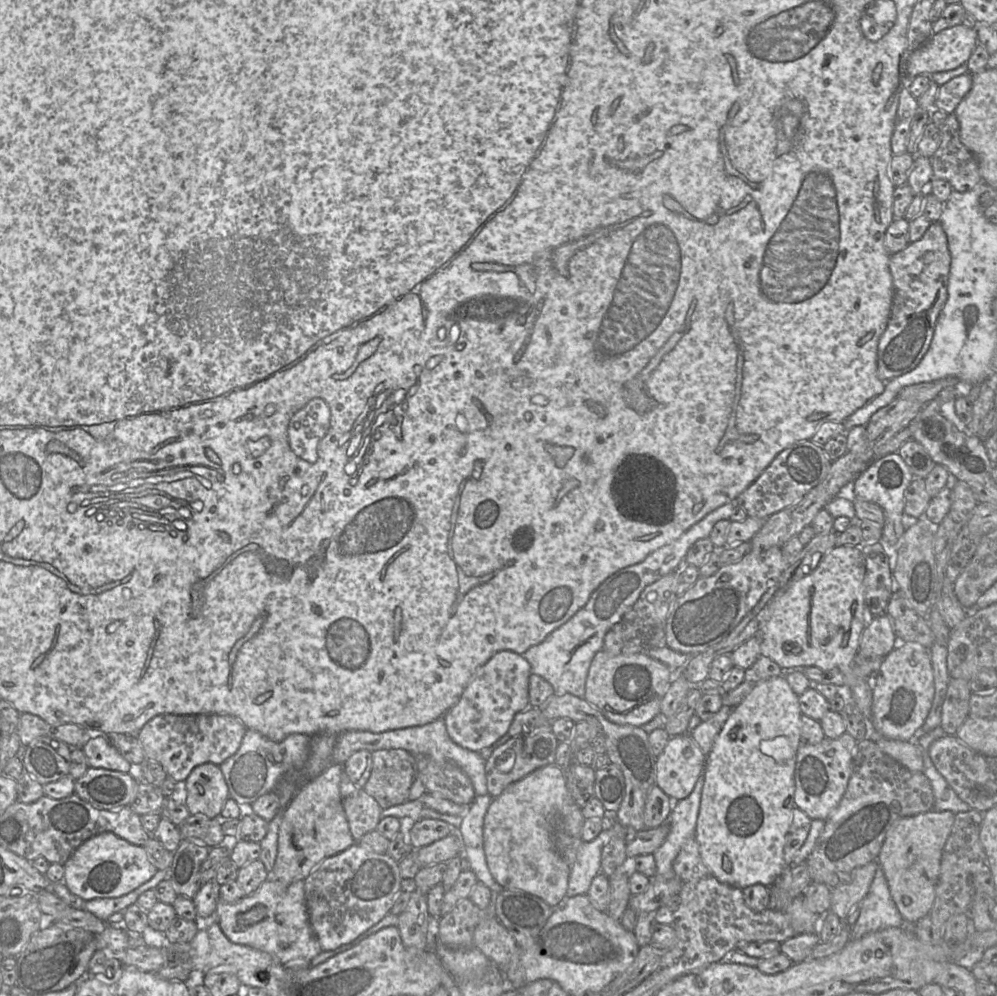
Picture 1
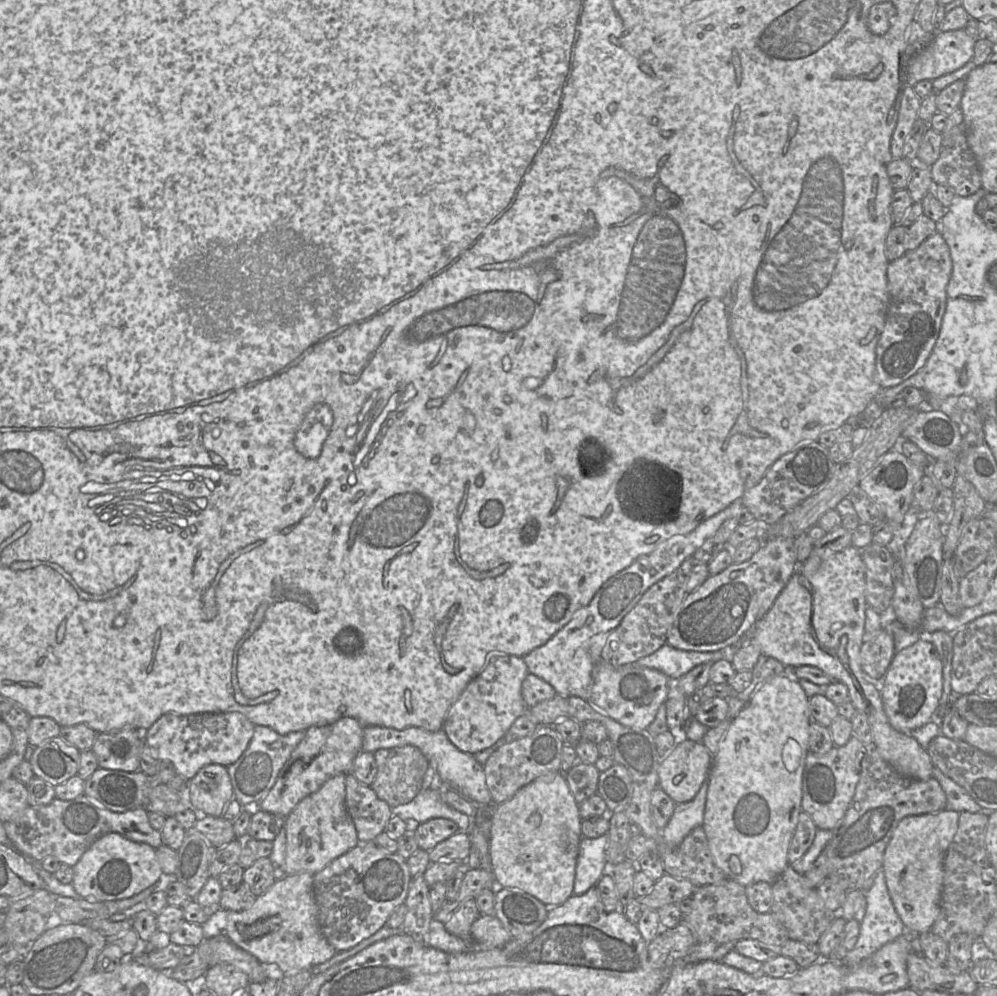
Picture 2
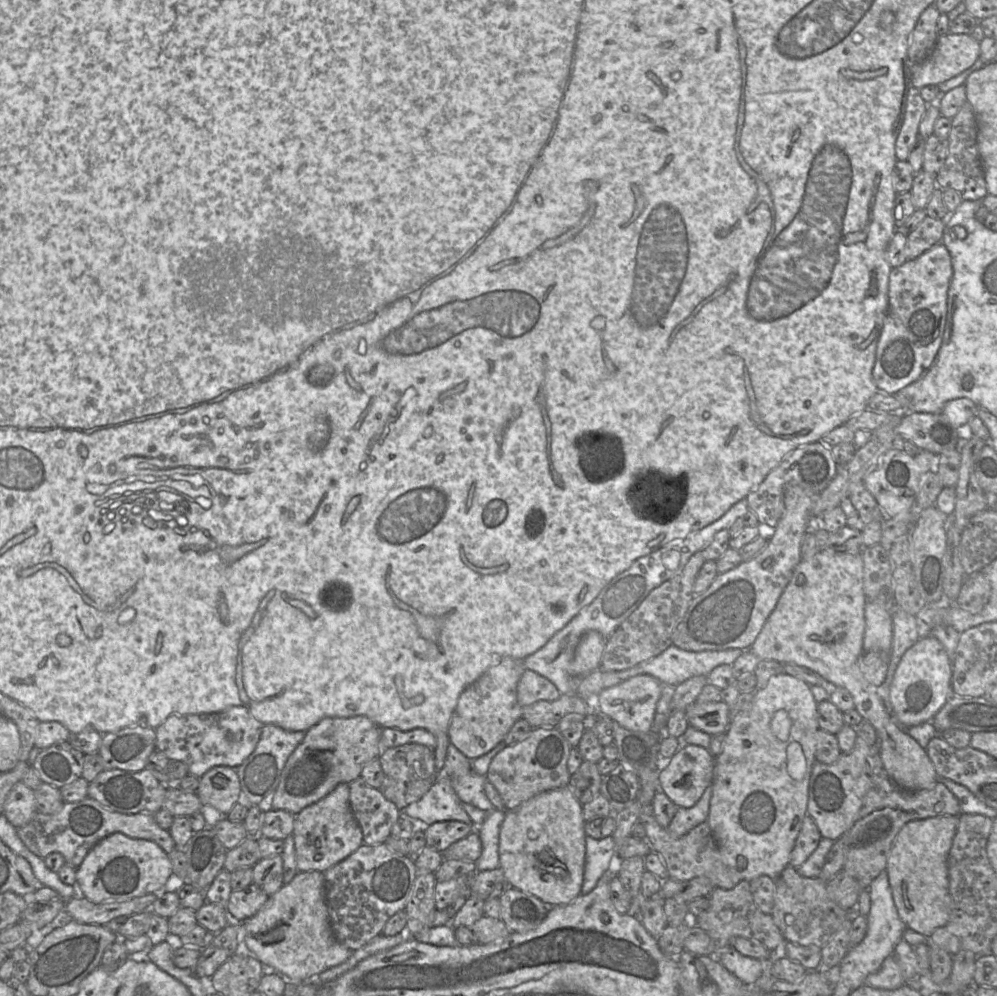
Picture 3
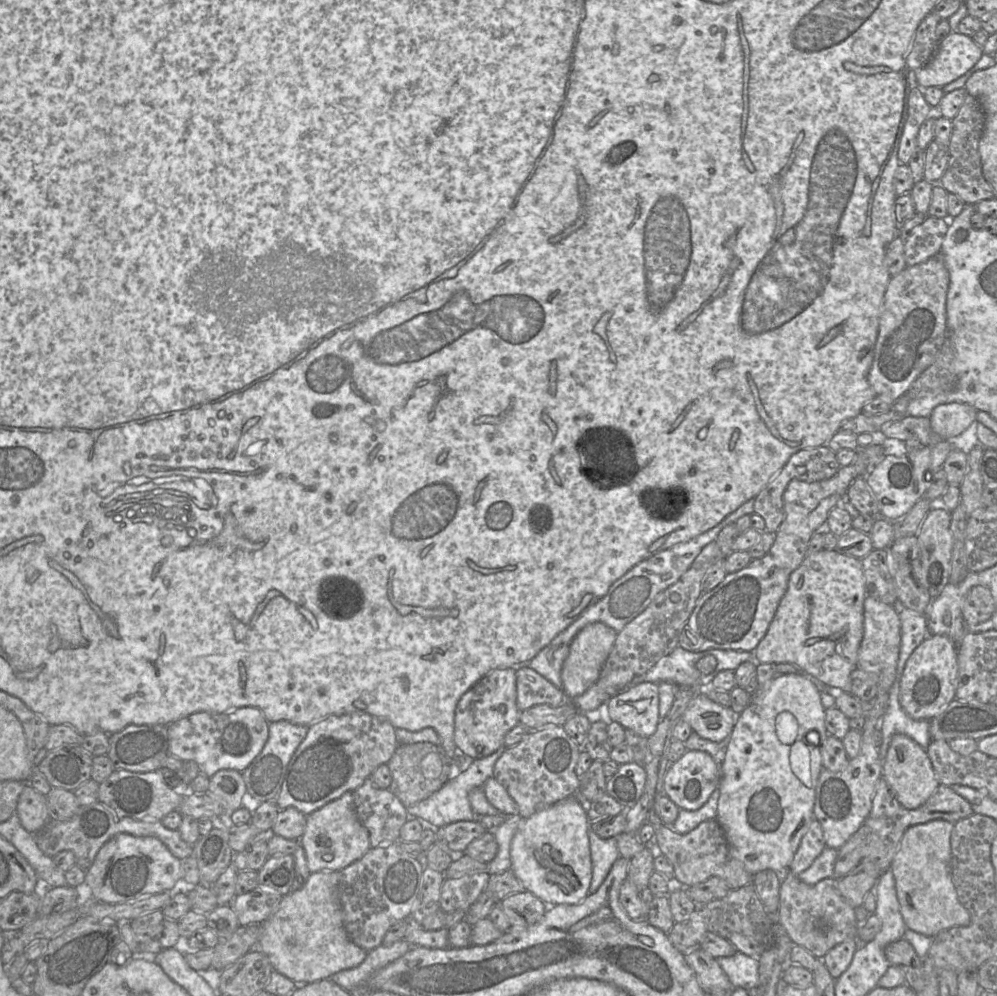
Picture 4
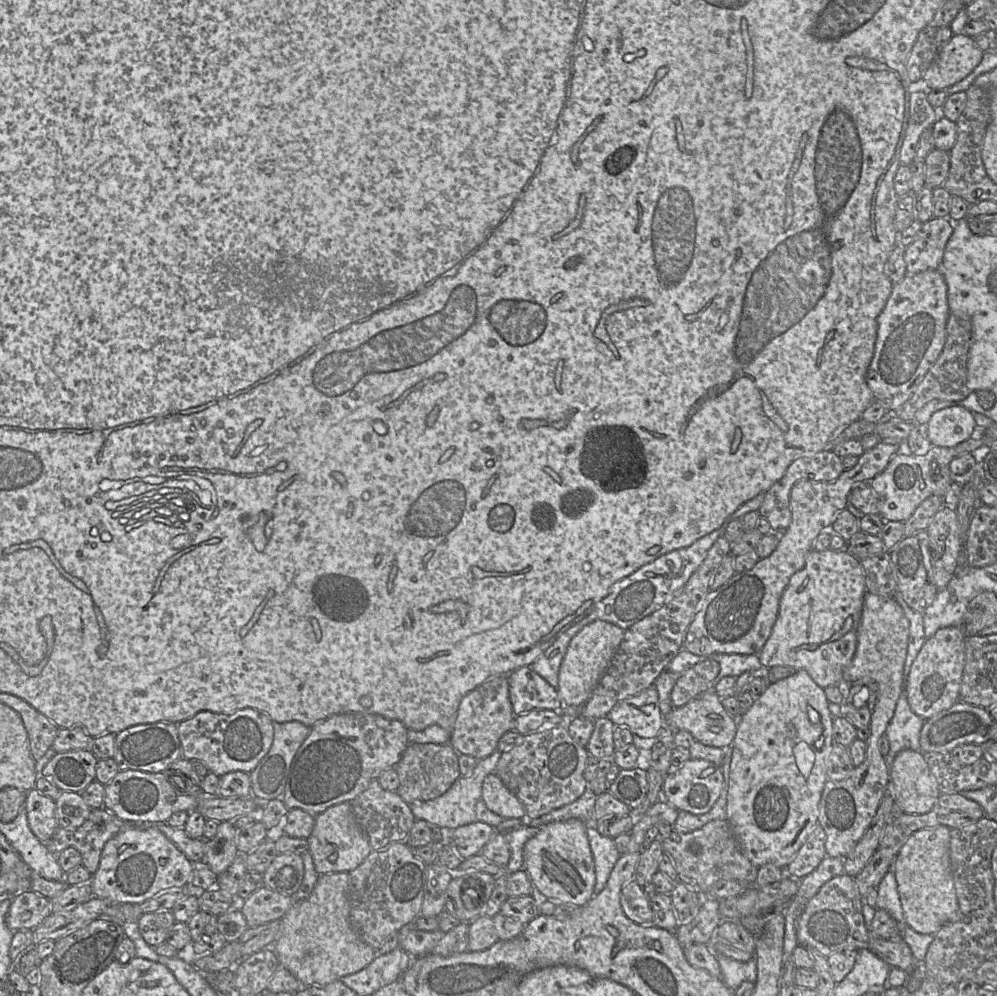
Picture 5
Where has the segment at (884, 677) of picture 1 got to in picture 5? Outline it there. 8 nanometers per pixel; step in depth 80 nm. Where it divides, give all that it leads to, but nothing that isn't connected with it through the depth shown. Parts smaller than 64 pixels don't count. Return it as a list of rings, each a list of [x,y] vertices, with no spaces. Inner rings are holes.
[[[949,626],[939,629],[925,640],[913,661],[905,691],[911,710],[921,718],[928,720],[959,700],[965,665],[965,638],[962,627]]]

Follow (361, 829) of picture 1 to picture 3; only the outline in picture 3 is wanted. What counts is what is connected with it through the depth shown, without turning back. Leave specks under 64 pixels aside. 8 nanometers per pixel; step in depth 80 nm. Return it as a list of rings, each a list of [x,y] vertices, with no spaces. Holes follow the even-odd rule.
[[[362,778],[349,783],[350,803],[367,845],[383,844],[391,835],[400,810],[377,788],[368,786]]]

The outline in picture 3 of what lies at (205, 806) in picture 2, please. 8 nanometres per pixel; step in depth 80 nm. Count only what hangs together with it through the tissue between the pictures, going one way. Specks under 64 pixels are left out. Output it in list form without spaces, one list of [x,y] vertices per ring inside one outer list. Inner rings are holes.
[[[216,766],[200,778],[196,794],[203,806],[212,806],[228,814],[238,803],[241,786],[237,772],[227,766]]]

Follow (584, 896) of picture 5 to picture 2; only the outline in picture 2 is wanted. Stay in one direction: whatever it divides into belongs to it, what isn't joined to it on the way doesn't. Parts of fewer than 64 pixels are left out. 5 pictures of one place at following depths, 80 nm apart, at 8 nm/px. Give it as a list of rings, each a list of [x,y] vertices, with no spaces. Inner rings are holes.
[[[555,771],[537,777],[509,800],[495,806],[491,819],[489,854],[496,883],[506,889],[520,889],[537,898],[548,909],[563,904],[573,894],[582,819],[565,773]]]

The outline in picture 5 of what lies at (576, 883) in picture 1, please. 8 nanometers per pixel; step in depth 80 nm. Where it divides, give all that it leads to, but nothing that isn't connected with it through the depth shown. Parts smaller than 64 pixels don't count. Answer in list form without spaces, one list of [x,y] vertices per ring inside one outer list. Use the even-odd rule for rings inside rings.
[[[587,825],[586,833],[595,871],[594,895],[597,895],[605,887],[621,854],[617,851],[614,840],[601,835],[594,825]]]

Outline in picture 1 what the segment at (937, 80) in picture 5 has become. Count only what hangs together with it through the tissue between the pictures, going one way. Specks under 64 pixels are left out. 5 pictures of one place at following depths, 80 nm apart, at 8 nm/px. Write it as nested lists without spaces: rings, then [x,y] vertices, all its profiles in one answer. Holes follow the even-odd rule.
[[[962,24],[932,34],[925,44],[906,56],[907,85],[918,75],[949,71],[967,63],[977,43],[976,29]]]

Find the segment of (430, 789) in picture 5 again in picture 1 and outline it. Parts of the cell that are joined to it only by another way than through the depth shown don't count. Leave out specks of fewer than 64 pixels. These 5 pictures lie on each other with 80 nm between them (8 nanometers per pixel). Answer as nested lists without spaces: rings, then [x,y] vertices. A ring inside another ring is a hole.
[[[382,749],[371,752],[372,770],[363,789],[372,796],[382,809],[402,804],[408,800],[410,788],[417,778],[415,756],[405,749]]]

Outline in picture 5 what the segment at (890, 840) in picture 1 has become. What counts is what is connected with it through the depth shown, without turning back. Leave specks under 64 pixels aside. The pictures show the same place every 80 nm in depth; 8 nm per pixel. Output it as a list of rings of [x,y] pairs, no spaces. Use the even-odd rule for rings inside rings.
[[[945,825],[914,832],[894,859],[894,871],[906,924],[920,934],[935,934],[946,924],[962,921],[950,859],[951,829]]]

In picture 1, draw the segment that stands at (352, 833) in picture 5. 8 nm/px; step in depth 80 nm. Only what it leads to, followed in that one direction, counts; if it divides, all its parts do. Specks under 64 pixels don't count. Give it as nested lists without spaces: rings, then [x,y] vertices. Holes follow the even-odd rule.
[[[332,764],[314,779],[304,783],[283,811],[279,827],[278,852],[269,880],[291,883],[304,880],[323,860],[356,843],[340,794],[343,765]]]

